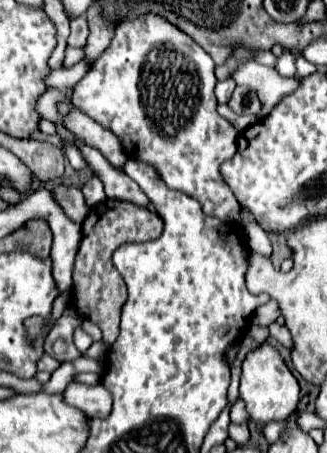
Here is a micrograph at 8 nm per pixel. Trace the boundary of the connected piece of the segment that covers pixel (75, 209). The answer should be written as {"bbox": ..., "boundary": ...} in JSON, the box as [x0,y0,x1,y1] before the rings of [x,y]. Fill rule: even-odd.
{"bbox":[53,184,89,224],"boundary":[[[59,184],[57,188],[53,188],[53,194],[55,194],[57,202],[61,204],[63,212],[65,212],[73,222],[81,224],[81,222],[87,218],[89,208],[87,208],[87,204],[83,202],[83,194],[79,194],[79,188],[77,188],[77,186],[65,188],[65,186]]]}

